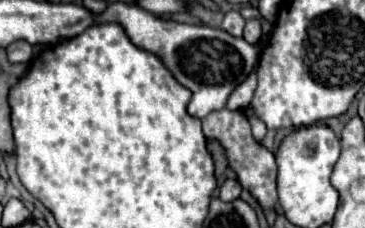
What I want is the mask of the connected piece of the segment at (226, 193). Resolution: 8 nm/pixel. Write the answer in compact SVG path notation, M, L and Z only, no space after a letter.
M225 180L223 186L221 186L219 198L223 202L233 202L235 198L239 198L239 194L241 194L241 184L237 180Z

